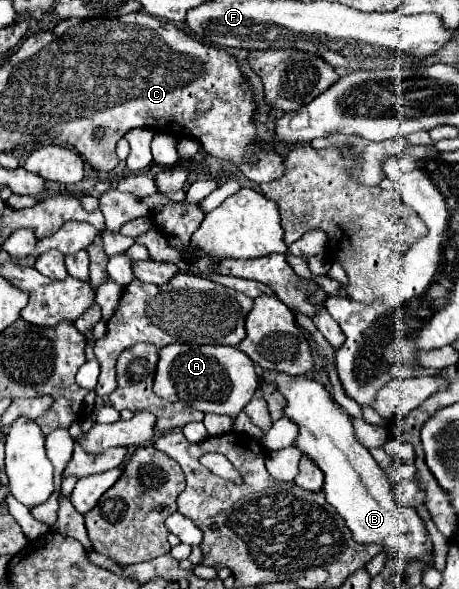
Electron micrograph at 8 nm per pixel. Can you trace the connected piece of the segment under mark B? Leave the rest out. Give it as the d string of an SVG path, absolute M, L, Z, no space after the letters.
M265 373L265 379L269 383L275 383L277 389L287 399L285 415L293 419L299 425L299 437L293 443L303 455L311 457L319 469L325 473L325 485L323 491L327 495L327 501L337 509L337 513L345 519L347 527L353 533L353 539L357 543L377 543L383 549L389 551L387 557L405 557L409 561L431 561L433 557L433 543L429 539L429 533L425 529L423 519L415 513L415 509L403 509L395 501L393 485L389 483L387 475L381 471L381 467L375 463L371 453L353 437L353 425L349 415L333 401L333 397L325 391L325 387L313 379L307 377L289 377L285 373Z

